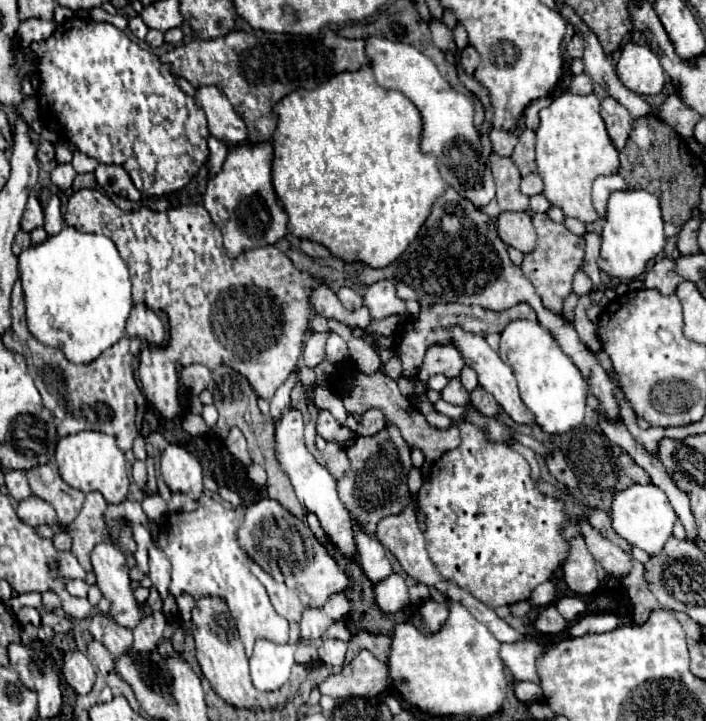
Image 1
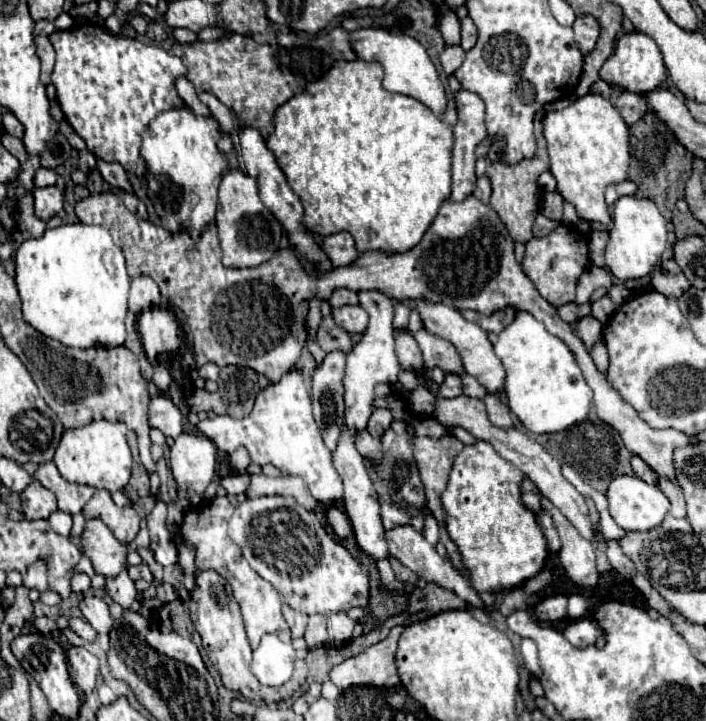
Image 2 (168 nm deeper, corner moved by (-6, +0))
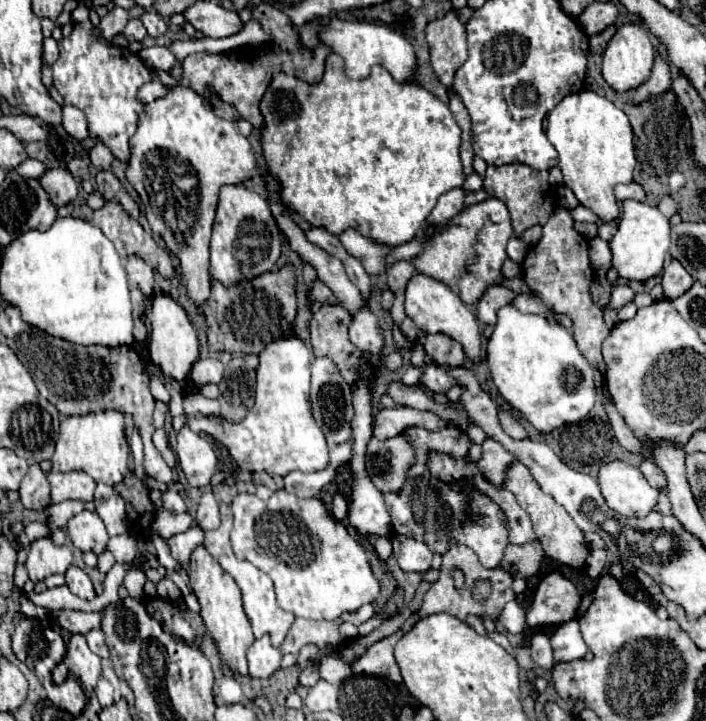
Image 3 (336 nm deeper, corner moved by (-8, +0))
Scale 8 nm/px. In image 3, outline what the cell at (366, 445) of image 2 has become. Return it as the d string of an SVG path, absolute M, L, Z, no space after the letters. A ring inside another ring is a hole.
M405 434L385 442L371 438L371 458L367 458L367 474L375 488L383 494L399 494L407 482L407 472L415 464L415 448Z

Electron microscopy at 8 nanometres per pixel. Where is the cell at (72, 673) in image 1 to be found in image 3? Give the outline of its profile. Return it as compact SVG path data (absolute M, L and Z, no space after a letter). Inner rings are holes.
M73 634L67 644L67 656L65 664L69 672L81 682L85 692L93 692L99 676L101 676L101 660L97 654L93 654L87 646L87 640L83 634Z

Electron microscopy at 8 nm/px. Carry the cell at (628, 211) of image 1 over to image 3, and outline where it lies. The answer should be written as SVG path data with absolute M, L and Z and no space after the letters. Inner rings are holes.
M637 200L623 202L619 230L609 242L613 252L613 266L621 278L647 280L663 270L663 258L669 248L669 220L655 208Z

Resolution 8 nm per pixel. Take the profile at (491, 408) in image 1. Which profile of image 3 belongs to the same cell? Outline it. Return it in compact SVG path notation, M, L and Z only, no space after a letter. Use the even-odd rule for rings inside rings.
M499 412L499 422L501 422L501 428L503 428L513 440L523 440L523 438L527 438L525 428L523 428L509 412Z

